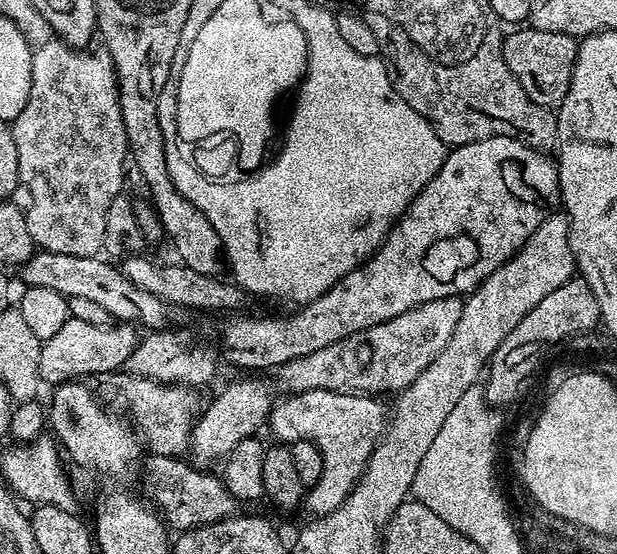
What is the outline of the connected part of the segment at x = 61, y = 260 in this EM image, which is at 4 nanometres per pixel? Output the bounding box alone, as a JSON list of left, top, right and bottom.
[20,249,168,331]

